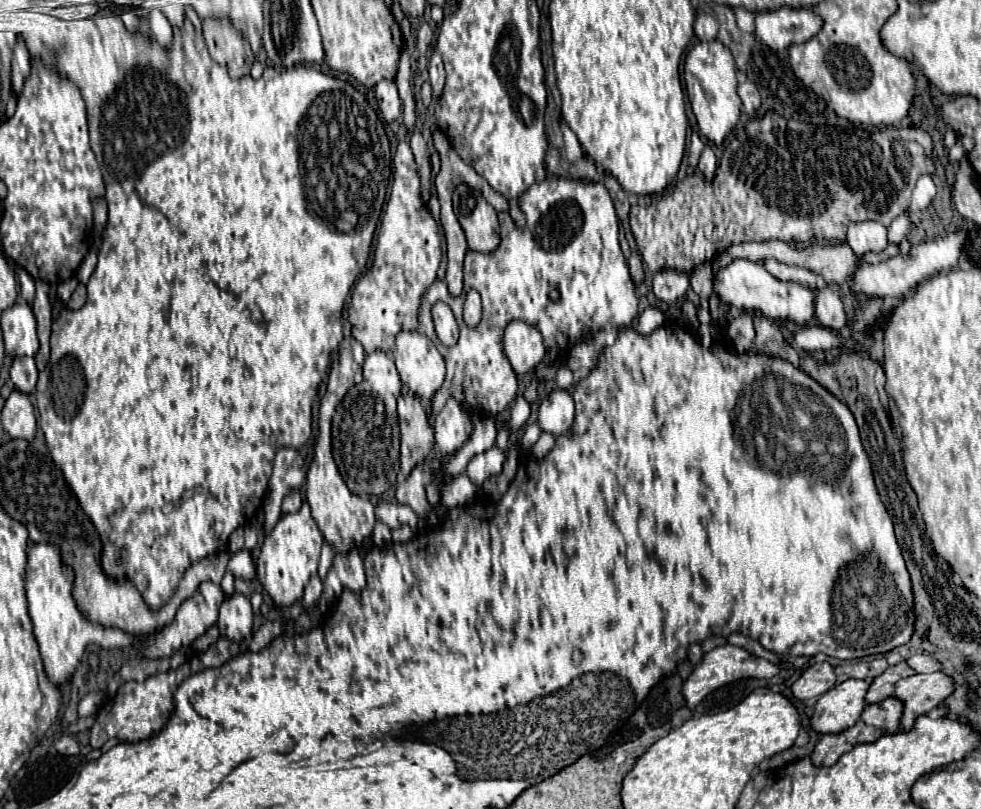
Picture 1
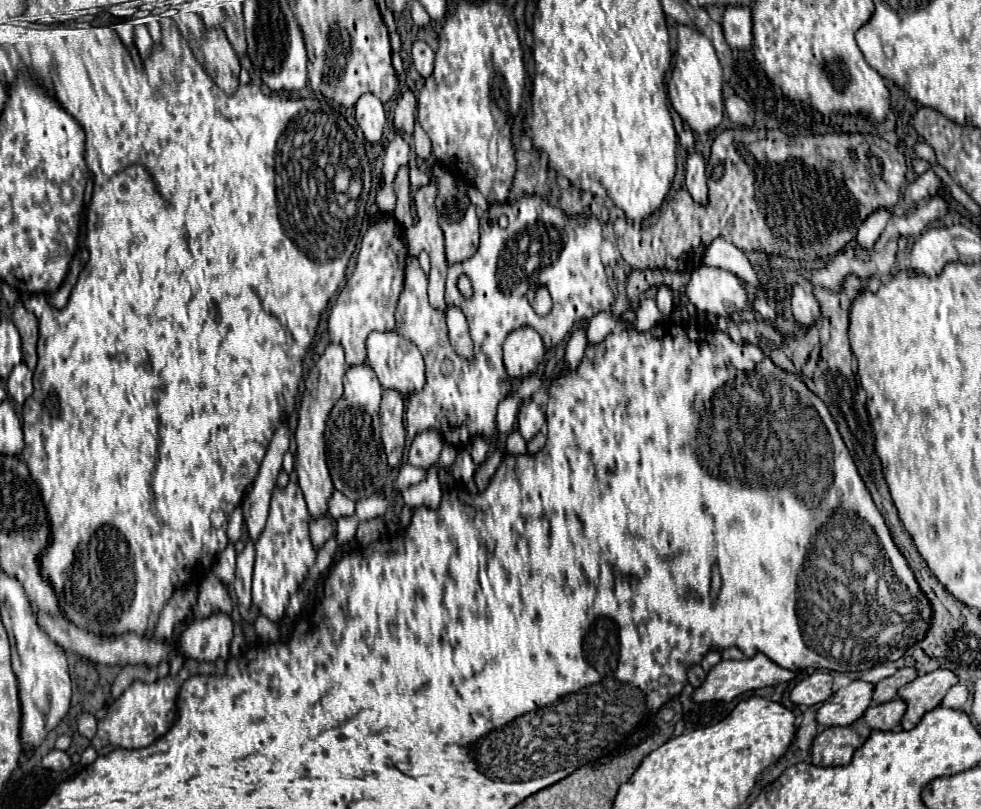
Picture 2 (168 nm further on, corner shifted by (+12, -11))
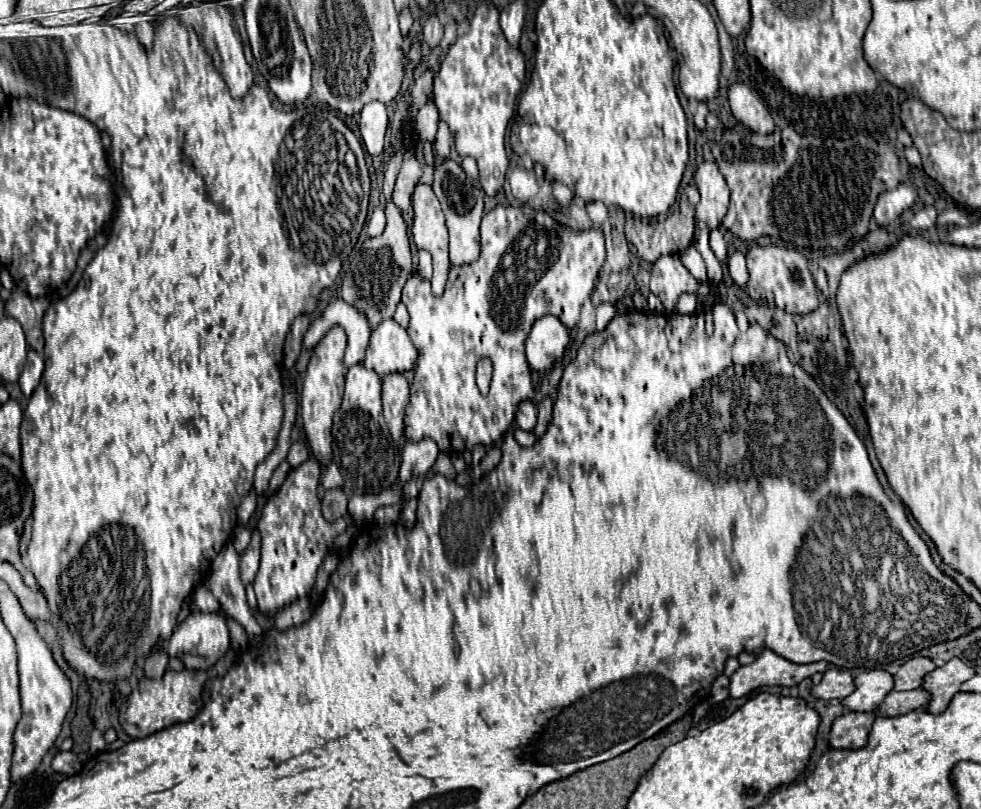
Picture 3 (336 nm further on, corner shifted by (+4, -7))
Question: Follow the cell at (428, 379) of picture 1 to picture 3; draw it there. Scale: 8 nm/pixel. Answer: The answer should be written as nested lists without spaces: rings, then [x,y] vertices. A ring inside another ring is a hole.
[[[384,319],[370,335],[364,367],[384,377],[388,373],[404,373],[412,369],[416,359],[418,351],[412,345],[406,329],[402,329],[394,319]]]

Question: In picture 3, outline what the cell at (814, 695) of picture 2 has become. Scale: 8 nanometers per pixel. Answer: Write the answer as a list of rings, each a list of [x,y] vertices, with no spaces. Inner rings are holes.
[[[830,667],[824,677],[822,683],[816,685],[812,689],[814,697],[818,699],[844,699],[854,691],[854,679],[850,675],[848,669],[838,669],[838,667]]]

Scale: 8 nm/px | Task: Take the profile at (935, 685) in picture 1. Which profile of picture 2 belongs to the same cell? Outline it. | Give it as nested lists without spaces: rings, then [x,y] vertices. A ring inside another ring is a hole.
[[[938,669],[926,675],[916,677],[912,683],[900,687],[898,697],[906,703],[906,713],[900,721],[900,727],[904,731],[910,731],[916,727],[916,723],[922,719],[924,713],[936,709],[948,689],[958,683],[958,677],[948,669]]]

